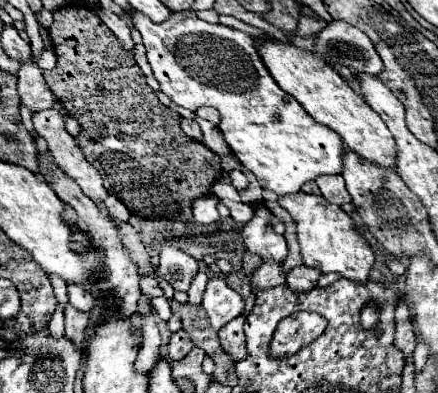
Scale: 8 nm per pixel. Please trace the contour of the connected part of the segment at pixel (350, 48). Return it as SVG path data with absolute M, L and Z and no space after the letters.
M334 21L314 37L312 53L330 65L344 65L358 73L380 73L384 69L370 39L356 27Z

